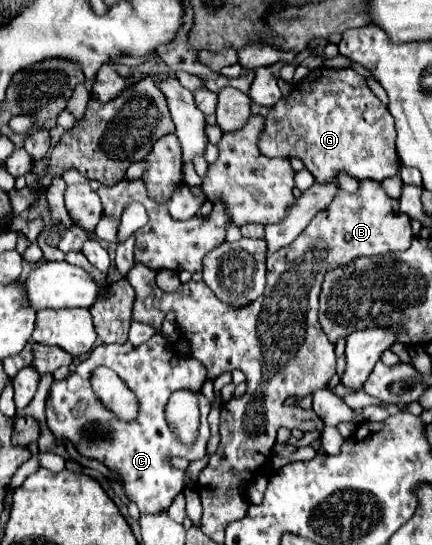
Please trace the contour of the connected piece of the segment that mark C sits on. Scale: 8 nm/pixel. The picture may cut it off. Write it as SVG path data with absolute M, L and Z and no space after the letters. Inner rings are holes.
M152 335L140 347L134 347L130 343L100 345L90 353L86 361L82 361L76 367L76 371L70 377L52 383L46 399L46 427L52 431L58 445L62 445L64 441L72 441L72 445L82 457L96 459L104 463L108 469L116 471L124 485L126 497L138 505L142 515L154 515L166 511L176 499L176 495L184 489L184 471L174 469L170 459L202 459L206 455L206 443L210 437L206 417L210 413L210 403L200 393L204 379L206 369L202 367L202 363L198 363L192 357L182 357L174 353L162 335ZM98 363L116 371L116 375L120 375L120 379L128 383L128 389L136 395L140 407L138 419L98 419L98 395L90 387L90 377ZM182 387L194 389L198 393L200 403L200 431L198 439L190 445L180 443L176 433L166 423L164 415L168 397Z

